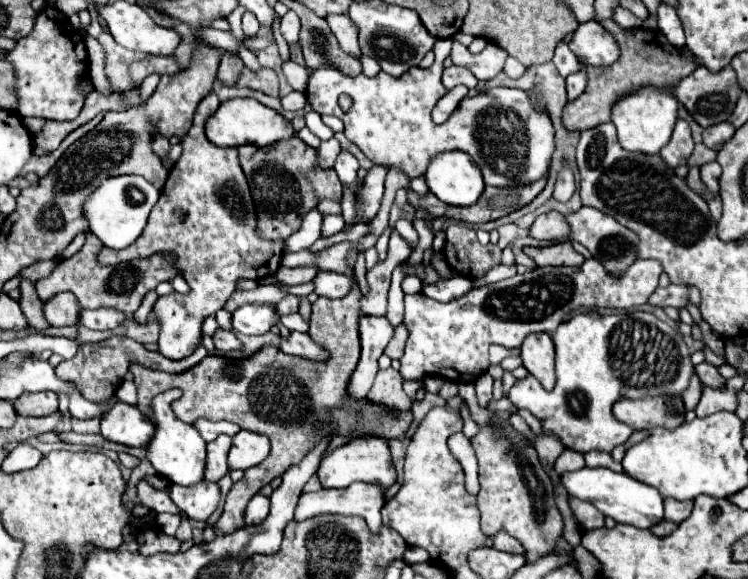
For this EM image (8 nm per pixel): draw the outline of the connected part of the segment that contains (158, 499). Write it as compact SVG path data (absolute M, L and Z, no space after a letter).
M140 482L138 484L138 496L142 500L144 506L148 506L154 512L170 512L170 514L182 514L178 510L178 506L174 506L174 502L170 500L166 490L156 490L154 486L150 486L148 482Z

